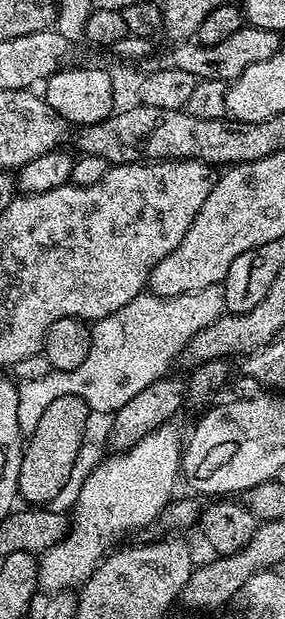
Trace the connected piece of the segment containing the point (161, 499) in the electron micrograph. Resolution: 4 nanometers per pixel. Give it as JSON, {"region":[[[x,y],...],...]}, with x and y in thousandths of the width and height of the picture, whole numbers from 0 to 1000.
{"region":[[[596,680],[558,687],[558,693],[516,700],[516,706],[502,706],[470,722],[414,727],[386,742],[382,737],[358,740],[354,750],[319,763],[305,777],[291,777],[228,872],[140,898],[147,956],[211,958],[281,950],[375,892],[428,876],[421,871],[435,864],[561,840],[565,826],[611,805],[607,792],[635,767],[642,703],[635,709],[635,696],[614,685]]]}

